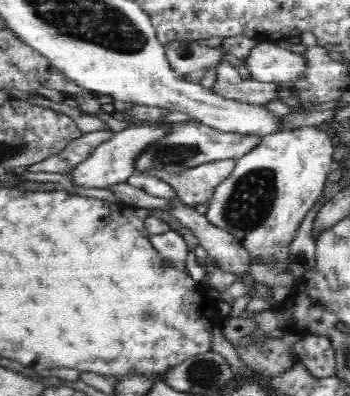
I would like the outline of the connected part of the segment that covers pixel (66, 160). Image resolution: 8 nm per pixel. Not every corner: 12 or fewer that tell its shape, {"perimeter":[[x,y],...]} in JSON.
{"perimeter":[[113,131],[83,133],[27,171],[69,174]]}

